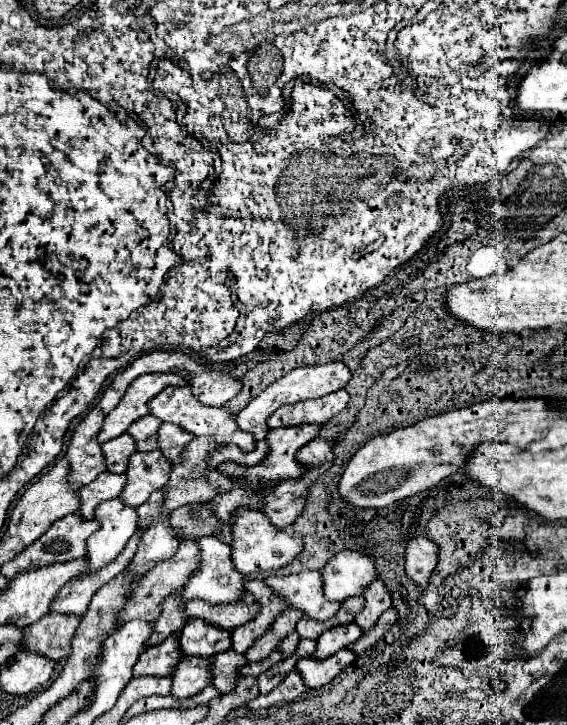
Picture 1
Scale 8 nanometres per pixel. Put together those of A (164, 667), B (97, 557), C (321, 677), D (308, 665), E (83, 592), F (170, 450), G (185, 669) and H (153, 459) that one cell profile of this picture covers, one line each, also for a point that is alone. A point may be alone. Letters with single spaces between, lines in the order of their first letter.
A
B
C D
E
F
G
H

